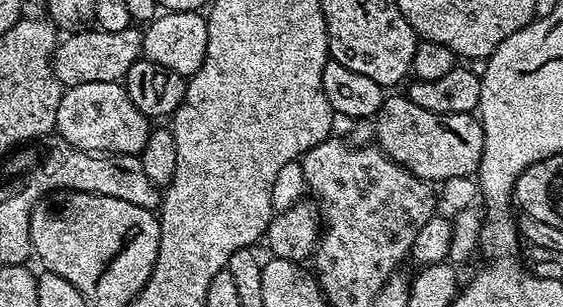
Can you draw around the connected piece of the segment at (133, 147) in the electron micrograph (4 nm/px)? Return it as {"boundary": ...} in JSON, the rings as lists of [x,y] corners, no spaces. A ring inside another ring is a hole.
{"boundary":[[[85,82],[85,86],[73,86],[64,91],[61,106],[57,106],[55,132],[63,135],[64,145],[79,148],[82,152],[139,156],[147,145],[152,127],[152,121],[133,106],[133,98],[129,98],[126,87],[119,82]]]}

